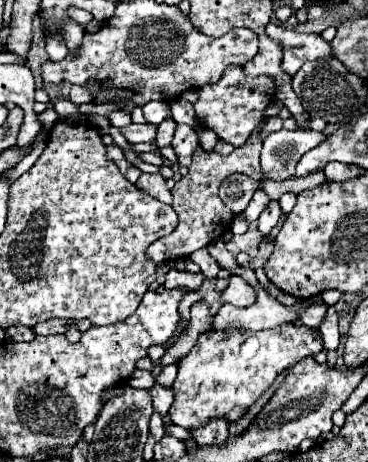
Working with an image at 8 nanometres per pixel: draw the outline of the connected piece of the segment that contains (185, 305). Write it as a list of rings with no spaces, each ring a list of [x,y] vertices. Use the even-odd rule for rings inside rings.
[[[199,291],[191,292],[190,294],[187,294],[186,296],[184,296],[184,298],[181,300],[179,304],[180,317],[183,320],[187,320],[187,322],[189,322],[191,306],[194,303],[200,301],[202,298],[203,298],[203,294],[200,293]]]

